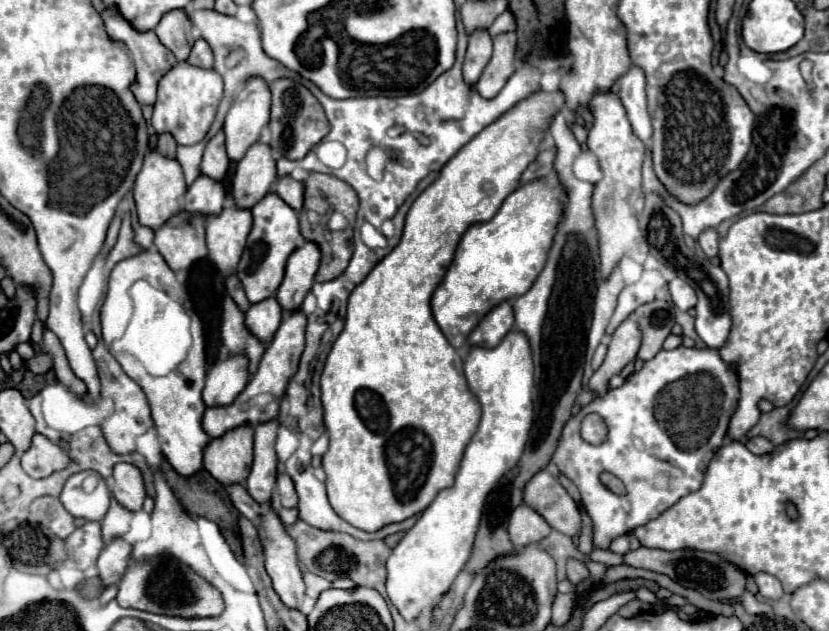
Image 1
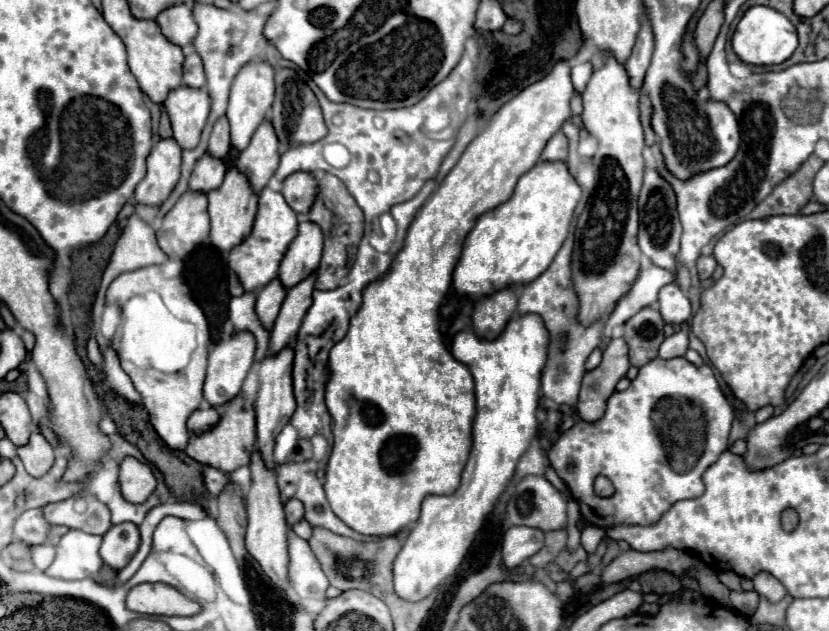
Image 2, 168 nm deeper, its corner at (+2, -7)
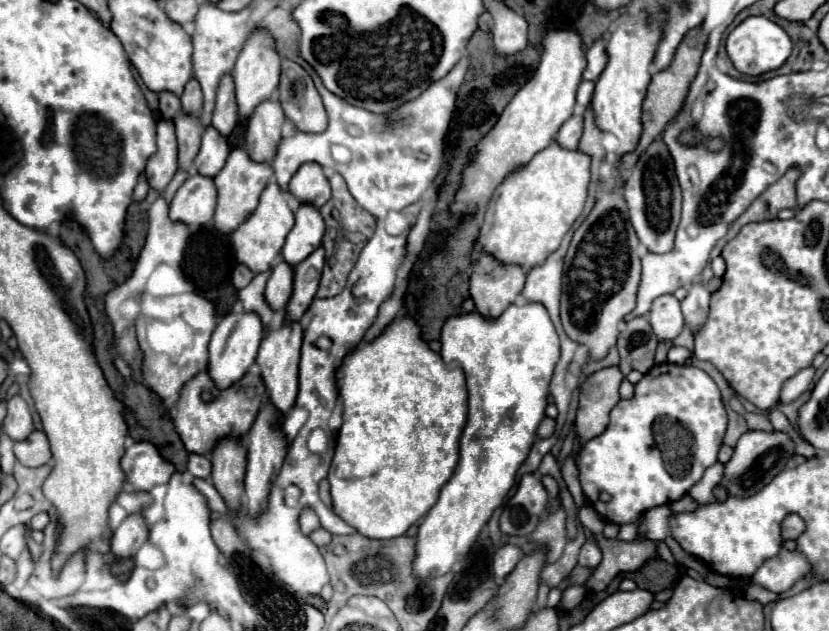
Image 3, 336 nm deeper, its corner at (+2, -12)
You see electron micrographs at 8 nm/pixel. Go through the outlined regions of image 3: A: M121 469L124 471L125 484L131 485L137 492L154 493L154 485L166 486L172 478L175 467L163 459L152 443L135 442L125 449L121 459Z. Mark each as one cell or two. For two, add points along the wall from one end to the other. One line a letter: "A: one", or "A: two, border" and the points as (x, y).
A: one

